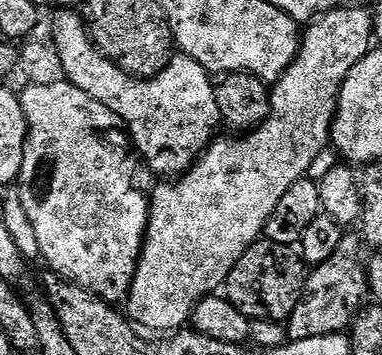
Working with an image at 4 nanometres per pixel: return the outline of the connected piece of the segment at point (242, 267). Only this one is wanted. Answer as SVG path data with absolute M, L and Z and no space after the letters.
M264 238L257 241L239 258L223 285L224 295L250 321L288 321L305 289L307 265L288 244L276 244Z

